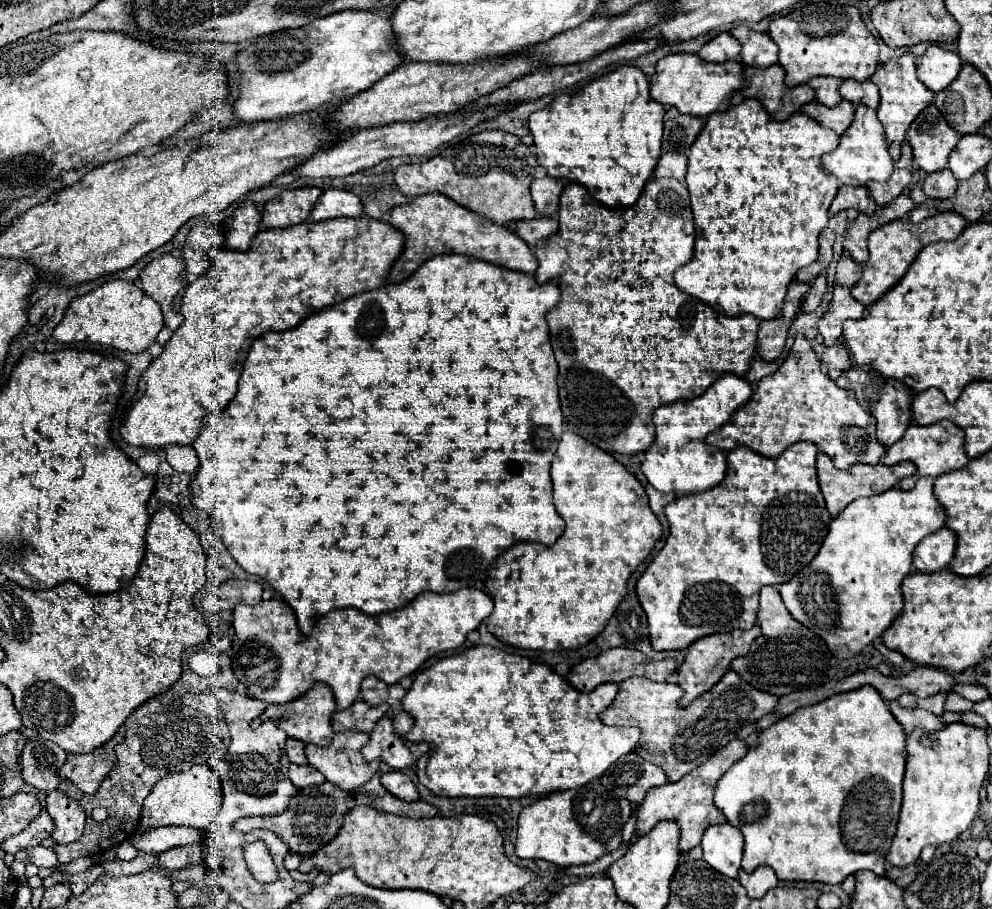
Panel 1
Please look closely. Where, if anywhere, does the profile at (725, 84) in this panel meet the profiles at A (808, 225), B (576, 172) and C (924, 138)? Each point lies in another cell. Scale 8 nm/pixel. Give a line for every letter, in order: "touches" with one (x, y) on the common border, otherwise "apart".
A: touches (718, 111)
B: touches (653, 98)
C: apart

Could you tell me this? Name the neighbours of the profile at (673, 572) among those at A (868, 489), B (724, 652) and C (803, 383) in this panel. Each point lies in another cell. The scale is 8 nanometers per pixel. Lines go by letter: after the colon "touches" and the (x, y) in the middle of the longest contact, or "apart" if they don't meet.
A: touches (820, 487)
B: touches (719, 632)
C: touches (780, 453)

